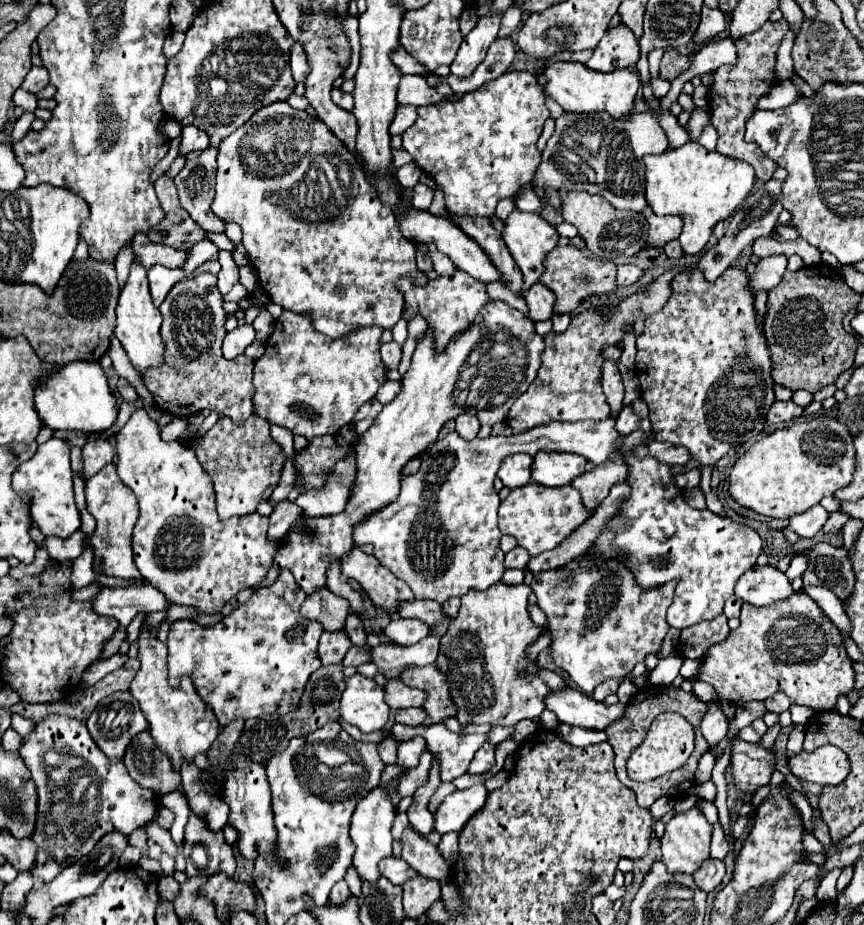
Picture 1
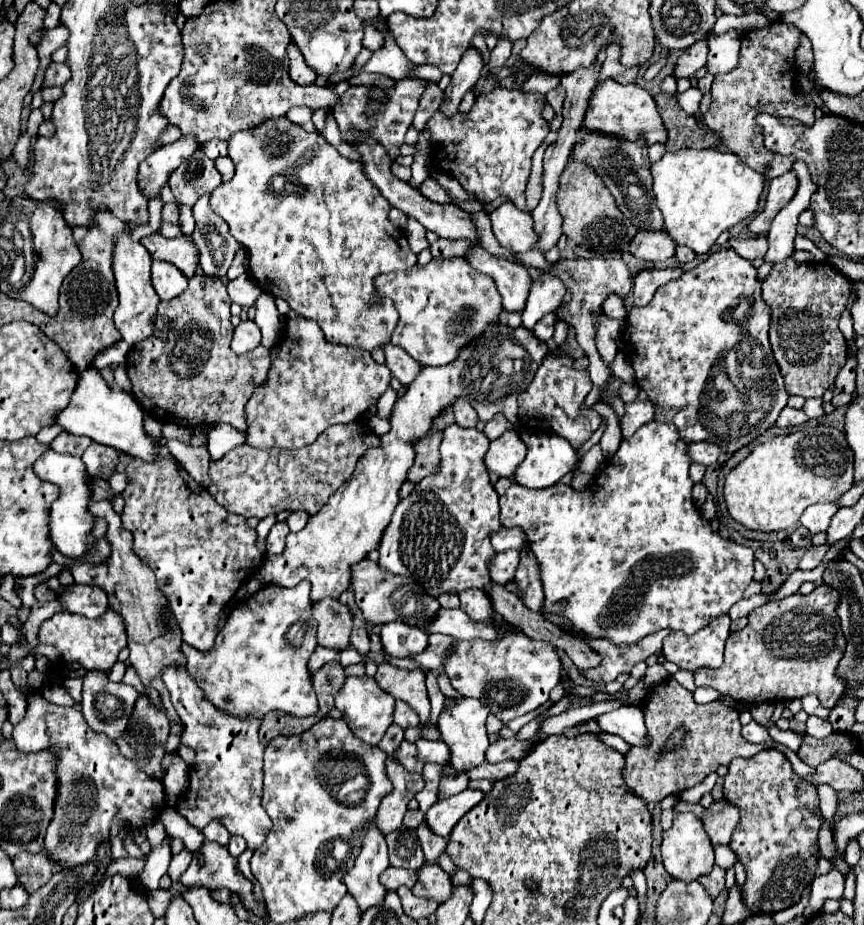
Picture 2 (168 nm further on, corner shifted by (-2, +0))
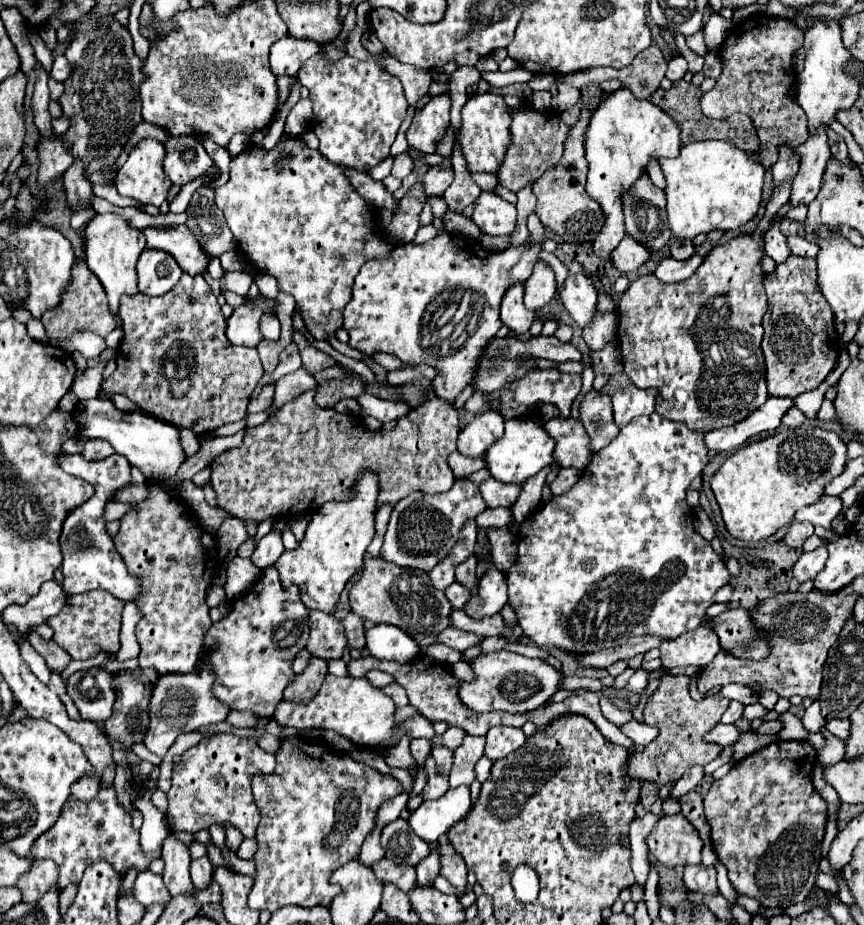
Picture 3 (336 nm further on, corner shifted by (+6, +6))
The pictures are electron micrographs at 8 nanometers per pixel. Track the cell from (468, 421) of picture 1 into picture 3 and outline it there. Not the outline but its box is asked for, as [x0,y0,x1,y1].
[343,233,541,401]

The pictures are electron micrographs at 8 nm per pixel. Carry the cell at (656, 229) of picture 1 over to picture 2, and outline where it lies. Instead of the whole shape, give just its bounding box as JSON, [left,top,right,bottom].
[629,229,677,263]

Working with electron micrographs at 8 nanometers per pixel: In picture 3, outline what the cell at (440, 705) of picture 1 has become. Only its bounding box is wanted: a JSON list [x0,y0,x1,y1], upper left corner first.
[451,735,485,787]

